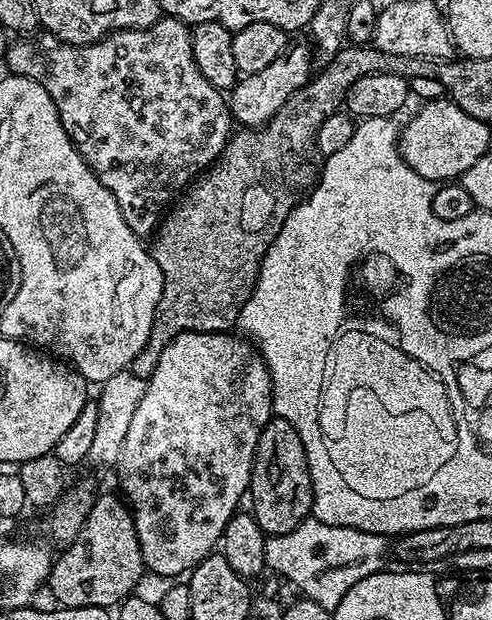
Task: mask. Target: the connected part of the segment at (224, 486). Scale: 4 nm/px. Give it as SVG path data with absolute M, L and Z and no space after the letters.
M186 331L181 333L173 341L169 341L169 345L165 345L165 349L161 353L161 357L157 361L157 369L153 369L150 379L146 380L147 388L141 397L139 406L133 414L133 421L130 422L129 433L125 436L125 441L121 447L119 462L117 464L117 471L119 471L119 487L122 498L125 500L128 507L131 509L131 516L135 522L137 529L137 541L141 545L141 557L143 558L143 566L148 572L151 571L155 575L175 575L171 577L183 577L194 569L196 565L203 560L207 555L212 554L218 548L219 538L223 535L225 525L231 520L234 515L240 510L239 502L244 502L245 496L248 494L251 485L251 470L255 464L255 450L257 449L257 441L261 437L261 433L265 429L265 425L273 418L271 410L271 370L267 368L267 363L263 360L263 353L259 350L258 346L250 338L244 337L239 333L228 333L225 331Z

